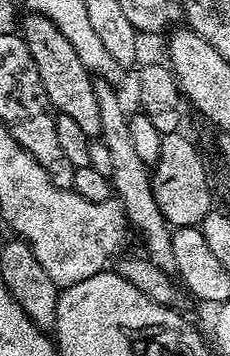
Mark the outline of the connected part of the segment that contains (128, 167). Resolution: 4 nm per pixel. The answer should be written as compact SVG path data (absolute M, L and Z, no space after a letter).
M102 77L96 78L93 85L93 93L97 93L97 105L101 105L101 140L113 157L115 171L110 177L111 185L119 204L125 209L128 224L133 228L134 234L136 231L143 238L143 243L147 246L146 258L151 259L153 265L171 273L175 269L171 244L172 228L154 200L154 189L151 187L152 172L149 170L149 164L141 161L137 149L133 146L133 136L129 133L129 111L123 108L123 103L115 92L115 85L112 80Z

